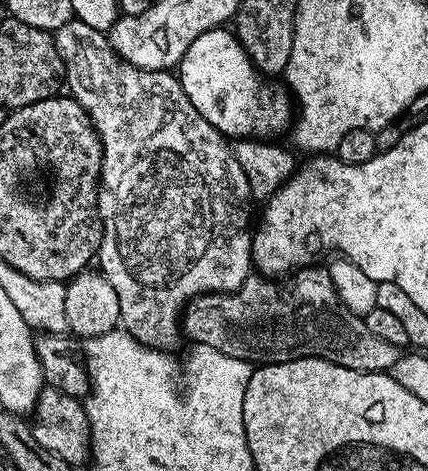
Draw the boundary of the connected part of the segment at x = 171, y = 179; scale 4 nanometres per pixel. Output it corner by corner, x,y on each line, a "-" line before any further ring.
75,18
56,30
54,39
58,54
64,63
67,91
72,99
83,106
88,117
92,119
102,146
100,186
96,194
96,207
100,210
100,219
104,221
104,233
100,239
98,253
99,271
104,273
110,286
114,286
114,294
118,294
120,324
123,331
129,332
134,339
142,342
147,348
175,349
175,344
182,340
182,313
188,301
207,292
238,290
238,286
242,286
242,282
246,282
246,278
253,271
252,232
250,227
248,228
248,219
252,216
254,197
248,175
244,173
244,168
240,165
240,159
236,157
233,145
228,145
231,143
226,137
214,126
210,126
210,122
206,122
206,118
202,118
202,114
198,114
194,106
190,106
190,98
186,98
186,90
182,90
179,79
171,71
151,72
145,68
135,68
133,64
127,64
113,50
112,41
105,33
94,30
94,26
86,26
86,22

